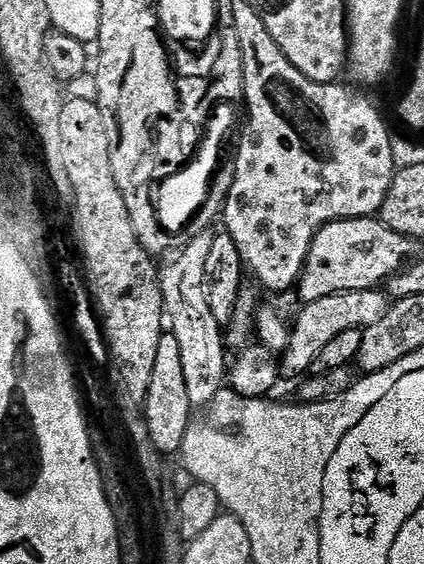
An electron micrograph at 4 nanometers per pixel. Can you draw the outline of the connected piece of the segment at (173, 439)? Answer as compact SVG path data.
M171 331L165 332L158 343L158 355L154 358L154 376L150 378L150 391L143 398L142 416L149 425L150 438L160 454L179 454L189 425L193 424L194 406L190 403L190 391L186 391L186 371L182 371L182 347Z

